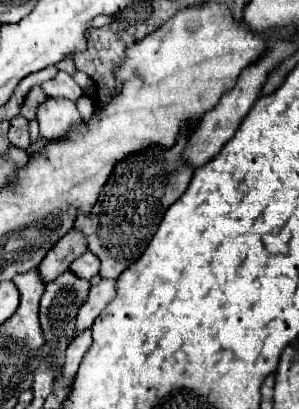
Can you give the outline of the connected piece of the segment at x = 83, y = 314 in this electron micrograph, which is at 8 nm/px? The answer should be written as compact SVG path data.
M102 279L96 287L90 289L88 299L84 301L82 309L78 309L78 321L76 321L78 333L82 329L92 327L94 319L106 309L106 305L114 299L114 295L116 295L116 281L114 279Z

